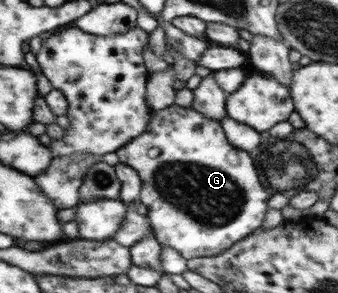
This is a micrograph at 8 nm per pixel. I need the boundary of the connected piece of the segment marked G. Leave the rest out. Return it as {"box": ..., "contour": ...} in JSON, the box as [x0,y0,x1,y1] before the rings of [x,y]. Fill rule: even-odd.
{"box":[116,105,272,260],"contour":[[[171,105],[169,108],[155,111],[152,122],[149,123],[148,130],[145,131],[143,135],[133,139],[131,143],[127,143],[127,145],[119,151],[116,151],[116,155],[119,157],[119,161],[130,165],[139,172],[143,186],[140,201],[149,207],[150,224],[157,239],[162,243],[163,247],[167,246],[177,249],[177,251],[183,254],[185,259],[190,260],[193,258],[216,256],[222,253],[235,242],[248,237],[253,230],[257,230],[261,226],[261,221],[263,221],[263,217],[265,217],[265,213],[268,210],[267,200],[272,193],[259,181],[259,176],[257,176],[257,172],[255,172],[255,165],[253,165],[251,156],[247,155],[245,151],[233,147],[233,145],[229,143],[219,121],[203,116],[193,108]]]}

